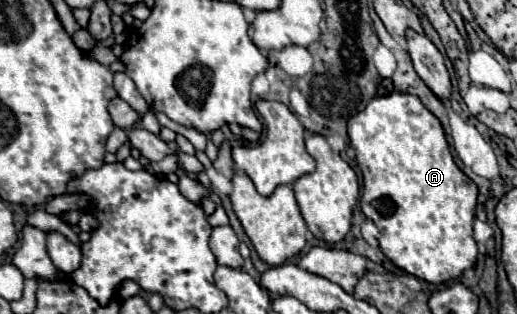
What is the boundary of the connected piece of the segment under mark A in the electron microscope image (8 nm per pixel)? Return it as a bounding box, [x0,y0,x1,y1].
[349,93,477,283]

